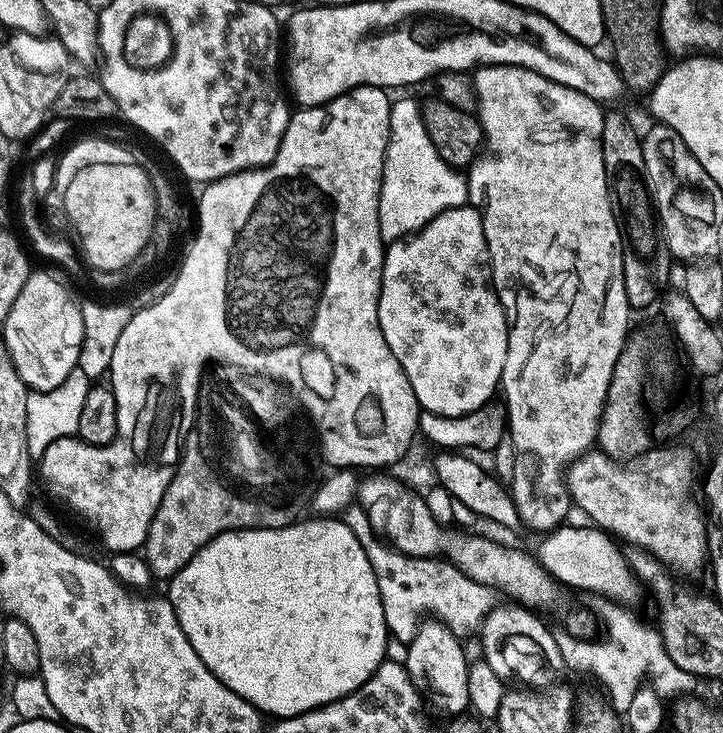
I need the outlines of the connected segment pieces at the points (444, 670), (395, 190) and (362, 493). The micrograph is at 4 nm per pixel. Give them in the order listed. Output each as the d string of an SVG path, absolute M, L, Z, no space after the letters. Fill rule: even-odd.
M428 618L416 629L416 636L407 645L408 660L406 667L412 683L425 693L433 692L436 700L448 714L464 714L469 711L470 682L468 681L468 665L470 656L464 653L455 631L437 618Z
M392 100L390 110L390 134L386 146L386 158L384 159L384 177L380 187L380 206L378 208L378 222L380 233L385 241L402 240L420 231L436 217L451 208L462 208L469 203L470 193L468 181L463 171L457 170L446 163L442 154L434 146L430 134L424 125L422 108L419 103L412 100Z
M368 474L365 476L368 477L365 480L363 477L358 484L359 507L363 508L364 513L370 518L372 527L379 530L383 539L396 551L407 556L430 556L446 560L458 570L462 570L462 574L466 574L474 582L495 590L499 595L501 592L502 595L508 596L504 598L529 610L545 608L546 611L552 612L563 602L564 593L566 593L565 586L543 568L531 551L530 553L523 552L520 548L499 544L498 541L491 540L488 536L472 536L476 534L460 526L440 524L434 518L434 514L430 514L427 499L418 495L414 489L408 488L389 474Z

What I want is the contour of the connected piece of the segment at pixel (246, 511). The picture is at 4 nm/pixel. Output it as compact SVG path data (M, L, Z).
M188 446L183 449L176 473L158 506L148 531L142 555L148 562L148 569L153 577L171 578L181 572L199 548L205 548L215 536L224 532L233 532L243 528L258 530L278 530L293 523L290 513L266 509L259 505L244 503L235 496L229 495L220 484L209 475L208 468L201 463L197 451Z

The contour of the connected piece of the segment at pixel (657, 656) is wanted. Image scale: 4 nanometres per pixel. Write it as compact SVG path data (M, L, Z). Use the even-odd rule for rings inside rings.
M609 603L609 608L604 612L604 618L608 626L608 638L604 644L592 644L596 642L585 642L583 639L576 638L571 641L572 649L567 649L566 656L569 661L580 660L580 664L584 668L589 668L598 679L604 683L605 688L609 691L606 693L607 699L618 714L624 714L630 708L630 702L634 699L634 694L638 693L640 688L645 687L648 674L652 678L650 687L661 698L679 697L681 694L692 694L697 691L698 677L690 674L686 670L682 670L672 661L670 654L664 649L664 639L655 627L652 628L648 624L643 624L640 620L635 620L631 616L627 607L618 603Z

